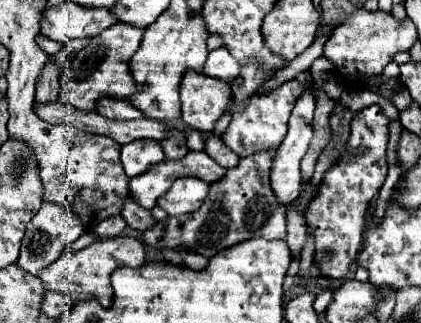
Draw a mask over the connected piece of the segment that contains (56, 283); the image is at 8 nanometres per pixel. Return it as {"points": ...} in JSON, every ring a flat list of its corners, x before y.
{"points":[[113,237,113,239,99,239,87,249,81,251,65,251,53,261,47,269,39,273,39,279,43,281,47,291,57,291,63,295,69,295,73,301,81,299,97,299,103,307,109,307,113,301,113,289,109,283,111,273,121,267,141,267,145,263,145,247,141,241,133,237]]}

